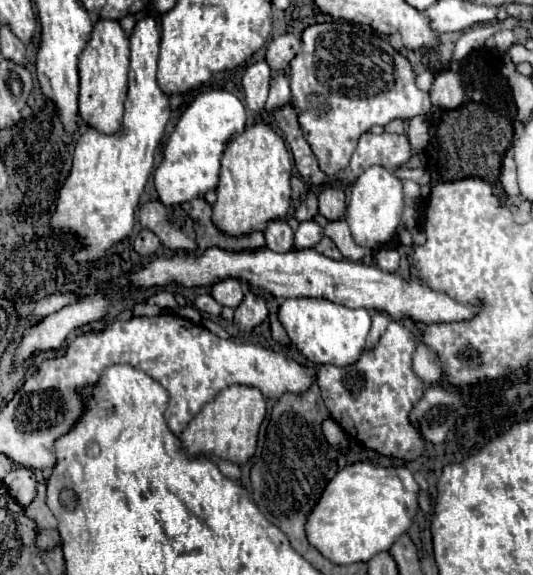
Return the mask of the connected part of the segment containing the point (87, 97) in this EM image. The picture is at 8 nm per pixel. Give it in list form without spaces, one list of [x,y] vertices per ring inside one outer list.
[[[98,20],[78,58],[78,74],[80,74],[78,110],[80,110],[80,116],[98,132],[112,134],[120,128],[126,90],[128,90],[128,66],[130,66],[128,36],[122,30],[120,22]]]

